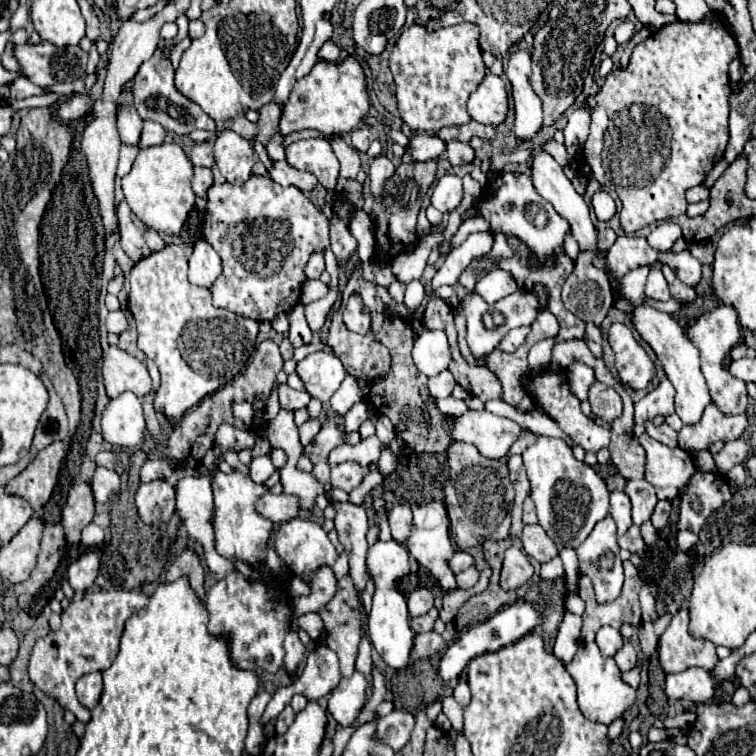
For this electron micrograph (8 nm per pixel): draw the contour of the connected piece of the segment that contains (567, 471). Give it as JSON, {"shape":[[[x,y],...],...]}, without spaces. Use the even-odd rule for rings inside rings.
{"shape":[[[537,437],[537,441],[525,449],[523,463],[531,481],[531,499],[535,501],[539,525],[559,549],[577,549],[587,539],[595,523],[609,513],[610,492],[605,481],[587,463],[577,461],[563,439]]]}

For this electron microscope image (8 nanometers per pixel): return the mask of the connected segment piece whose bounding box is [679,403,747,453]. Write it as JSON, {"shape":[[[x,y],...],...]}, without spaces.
{"shape":[[[709,403],[703,417],[695,425],[685,425],[679,431],[679,447],[689,453],[707,449],[715,441],[733,441],[747,427],[745,415],[725,415],[715,403]]]}

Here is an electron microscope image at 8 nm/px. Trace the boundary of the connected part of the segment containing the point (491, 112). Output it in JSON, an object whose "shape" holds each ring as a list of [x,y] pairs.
{"shape":[[[487,73],[479,89],[469,97],[469,115],[471,119],[485,125],[501,125],[507,117],[507,89],[501,77]]]}

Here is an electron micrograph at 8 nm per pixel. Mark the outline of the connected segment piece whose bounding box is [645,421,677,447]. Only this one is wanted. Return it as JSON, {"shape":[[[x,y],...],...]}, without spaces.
{"shape":[[[647,421],[645,425],[647,425],[647,433],[649,433],[653,439],[657,439],[657,441],[669,445],[669,447],[677,447],[677,431],[671,429],[667,423],[663,423],[661,427],[655,427],[651,421]]]}

